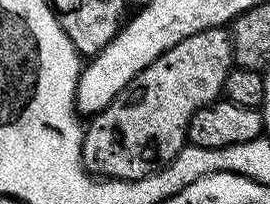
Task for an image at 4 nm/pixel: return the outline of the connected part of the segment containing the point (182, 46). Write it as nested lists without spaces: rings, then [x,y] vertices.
[[[224,28],[208,29],[207,31],[199,31],[195,35],[191,35],[187,39],[183,39],[183,43],[175,43],[175,47],[171,47],[163,55],[159,55],[159,59],[155,59],[155,63],[151,63],[139,75],[135,75],[135,79],[131,79],[131,83],[121,94],[113,100],[113,102],[104,109],[102,113],[96,114],[92,118],[93,121],[84,130],[81,138],[81,158],[85,164],[85,168],[90,173],[110,181],[134,181],[135,179],[143,179],[147,175],[157,173],[163,167],[167,167],[167,163],[171,163],[179,155],[179,151],[187,144],[187,130],[191,119],[195,115],[195,111],[199,111],[204,105],[211,104],[212,101],[218,100],[222,96],[225,80],[229,74],[229,70],[234,68],[233,59],[233,43],[230,34]]]

